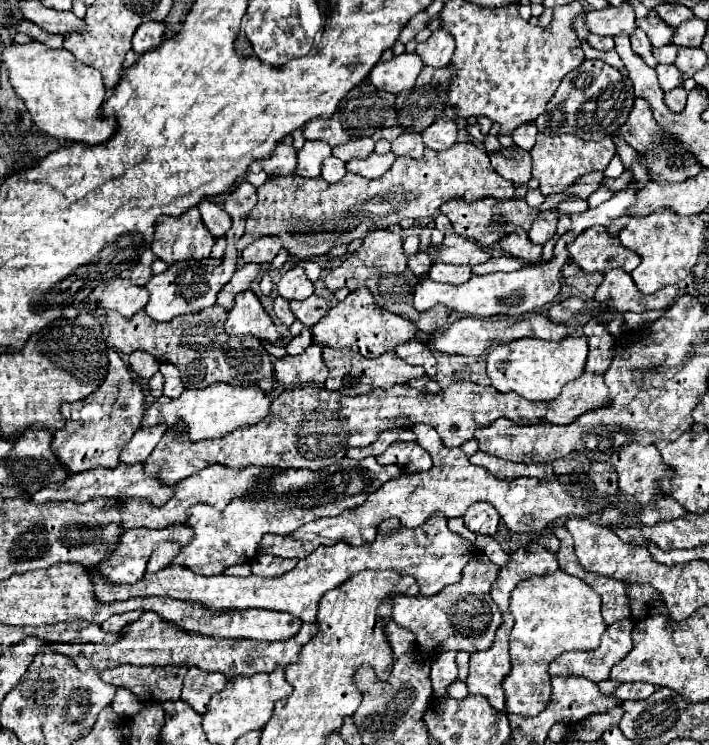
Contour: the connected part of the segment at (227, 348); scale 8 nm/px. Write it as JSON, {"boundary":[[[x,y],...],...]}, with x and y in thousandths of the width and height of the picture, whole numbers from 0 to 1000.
{"boundary":[[[306,408],[278,421],[250,424],[238,432],[219,432],[205,421],[205,416],[196,416],[188,427],[173,427],[165,419],[151,419],[151,459],[173,475],[202,470],[216,475],[224,486],[238,486],[250,491],[261,521],[292,521],[300,513],[323,513],[329,518],[362,515],[374,526],[379,526],[385,521],[388,502],[382,475],[362,454],[357,454],[354,464],[346,467],[343,454],[317,448],[317,427],[320,416]]]}

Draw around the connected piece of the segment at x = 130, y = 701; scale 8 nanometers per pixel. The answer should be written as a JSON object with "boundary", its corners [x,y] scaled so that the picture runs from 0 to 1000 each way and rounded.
{"boundary":[[[165,923],[165,932],[162,932],[159,942],[157,942],[157,950],[171,961],[185,964],[185,961],[193,958],[193,953],[202,950],[202,945],[196,942],[196,937],[190,932],[185,932],[185,926]]]}

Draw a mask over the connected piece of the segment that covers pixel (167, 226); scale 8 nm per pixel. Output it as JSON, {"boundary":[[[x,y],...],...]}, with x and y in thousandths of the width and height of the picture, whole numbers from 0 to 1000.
{"boundary":[[[267,279],[255,290],[227,290],[219,301],[213,336],[236,354],[250,349],[289,349],[303,328],[303,317],[289,309],[278,279]]]}

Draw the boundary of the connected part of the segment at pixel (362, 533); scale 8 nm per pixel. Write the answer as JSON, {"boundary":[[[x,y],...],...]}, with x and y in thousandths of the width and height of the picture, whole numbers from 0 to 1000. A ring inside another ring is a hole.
{"boundary":[[[602,569],[583,572],[583,580],[588,583],[588,596],[602,601],[602,607],[611,615],[611,626],[602,634],[588,634],[588,636],[568,636],[568,642],[557,642],[543,647],[532,660],[526,660],[515,677],[509,677],[504,685],[489,685],[478,693],[470,695],[450,695],[444,701],[436,701],[425,706],[416,717],[408,719],[388,719],[382,733],[365,736],[368,744],[394,744],[402,749],[430,749],[436,741],[441,741],[447,733],[467,733],[478,725],[487,725],[498,733],[520,730],[532,719],[532,703],[543,695],[563,695],[571,709],[588,709],[599,703],[614,687],[625,687],[630,695],[647,695],[656,693],[656,685],[673,674],[684,671],[693,674],[712,706],[724,714],[732,717],[749,717],[760,719],[766,711],[780,706],[788,695],[800,693],[831,693],[836,687],[850,685],[853,679],[876,674],[876,666],[839,666],[839,668],[811,668],[803,663],[788,644],[752,644],[752,642],[726,642],[726,644],[704,644],[687,631],[667,626],[656,607],[650,601],[633,604],[625,599],[616,577],[611,577]],[[413,744],[413,746],[410,746]]]}

